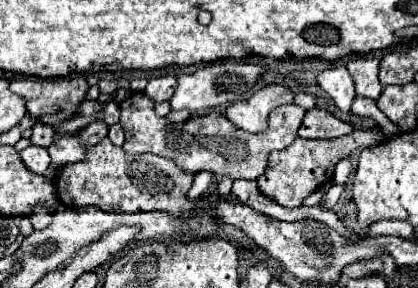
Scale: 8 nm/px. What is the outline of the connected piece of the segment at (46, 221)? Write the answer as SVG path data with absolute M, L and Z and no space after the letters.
M39 206L39 210L35 210L30 221L34 229L41 230L51 223L52 216L53 214L47 214L47 210L43 210L43 206Z

